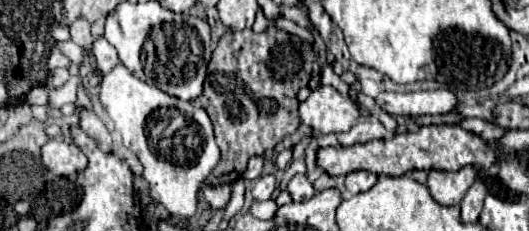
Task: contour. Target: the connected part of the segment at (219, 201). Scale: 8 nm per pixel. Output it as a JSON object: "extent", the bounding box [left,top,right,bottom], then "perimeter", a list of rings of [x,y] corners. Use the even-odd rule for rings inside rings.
{"extent":[203,184,231,208],"perimeter":[[[221,184],[221,186],[209,186],[203,190],[205,200],[209,202],[211,208],[225,208],[229,202],[229,194],[231,194],[231,184]]]}

